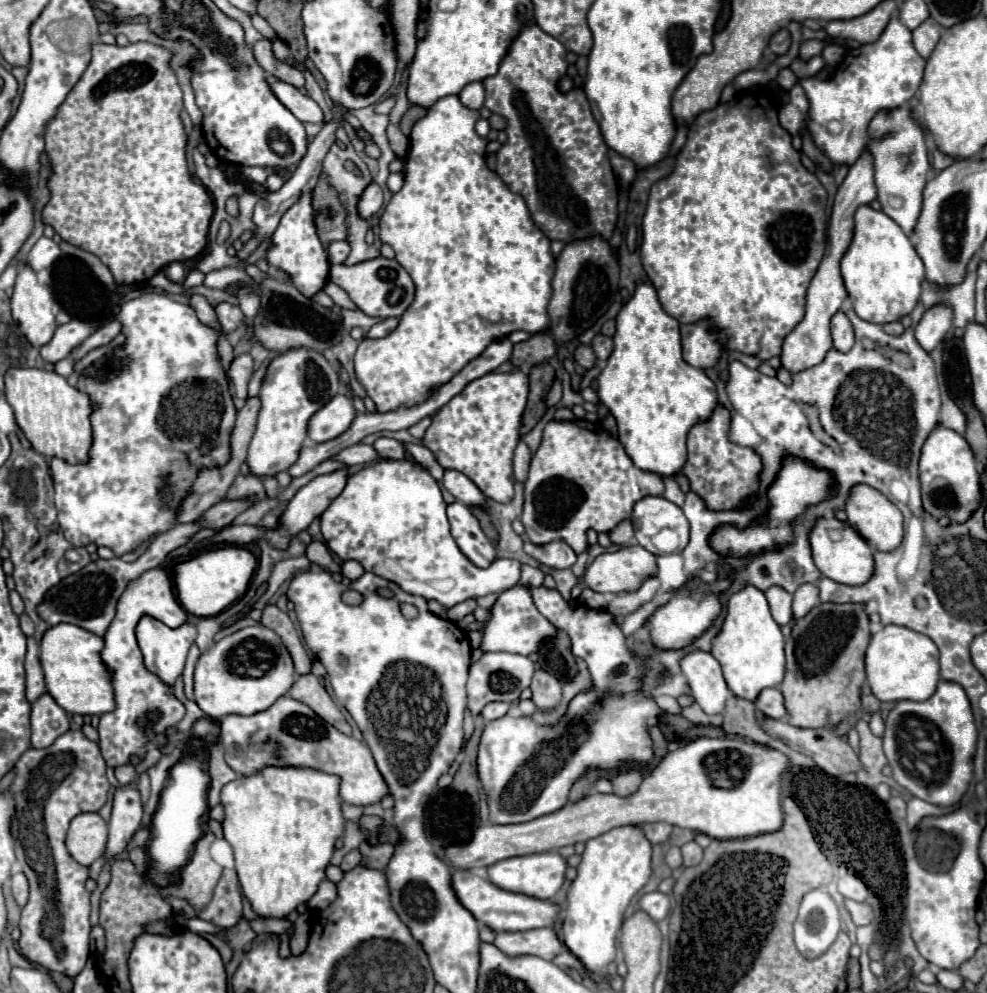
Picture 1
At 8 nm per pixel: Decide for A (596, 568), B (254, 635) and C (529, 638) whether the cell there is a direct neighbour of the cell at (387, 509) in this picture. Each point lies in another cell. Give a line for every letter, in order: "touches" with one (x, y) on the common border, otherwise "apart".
A: apart
B: apart
C: touches (507, 588)

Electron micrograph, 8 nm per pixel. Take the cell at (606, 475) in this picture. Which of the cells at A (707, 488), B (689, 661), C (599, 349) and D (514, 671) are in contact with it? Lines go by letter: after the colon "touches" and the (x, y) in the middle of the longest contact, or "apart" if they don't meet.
A: apart
B: apart
C: apart
D: apart

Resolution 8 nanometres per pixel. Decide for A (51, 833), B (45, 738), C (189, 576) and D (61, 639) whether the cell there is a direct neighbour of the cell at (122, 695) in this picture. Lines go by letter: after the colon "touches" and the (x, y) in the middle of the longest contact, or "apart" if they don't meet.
A: touches (101, 754)
B: apart
C: touches (176, 594)
D: touches (109, 678)

